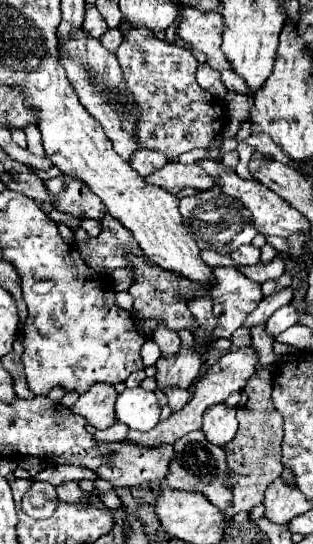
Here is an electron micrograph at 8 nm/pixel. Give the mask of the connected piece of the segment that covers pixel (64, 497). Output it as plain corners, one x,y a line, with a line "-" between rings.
65,482
61,486
57,486
57,496
61,502
67,502
67,504
83,504
83,500
89,496
89,492
81,490
77,482

